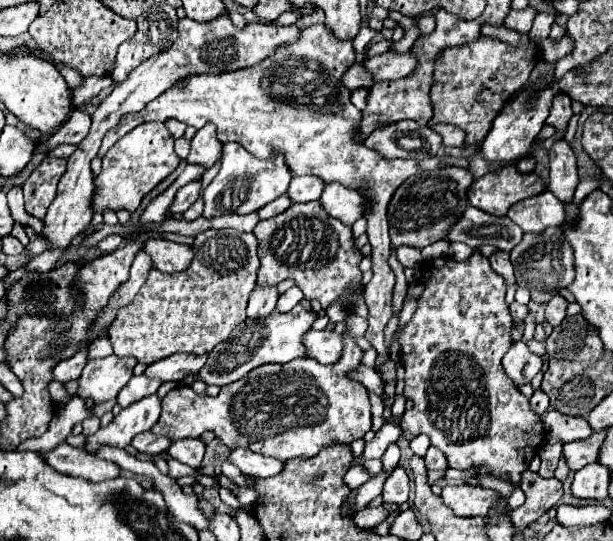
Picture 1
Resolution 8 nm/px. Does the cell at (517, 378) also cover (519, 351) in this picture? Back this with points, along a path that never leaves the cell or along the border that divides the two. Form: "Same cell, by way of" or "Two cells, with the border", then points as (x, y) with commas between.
Same cell, by way of (518, 365)

